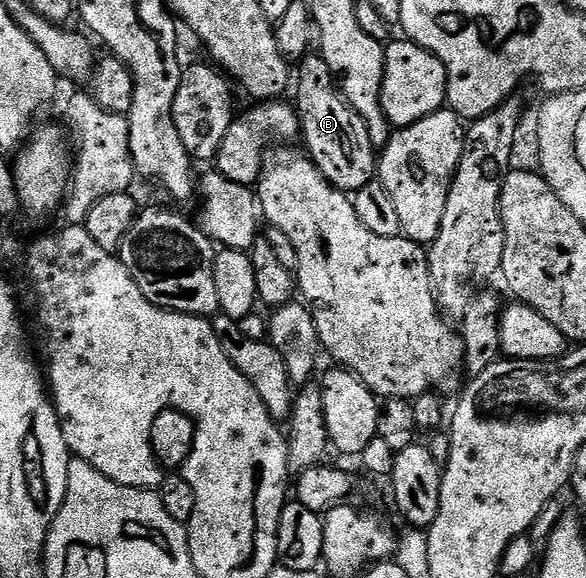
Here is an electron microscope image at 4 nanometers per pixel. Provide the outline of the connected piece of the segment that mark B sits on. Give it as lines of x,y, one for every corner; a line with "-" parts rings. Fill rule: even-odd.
315,53
308,54
298,60
299,72
293,75
293,91
295,87
295,99
293,106
299,112
299,129
301,140
307,148
306,154
318,171
325,176
328,181
339,191
354,193
365,185
369,185
377,175
377,149
369,141
369,129
355,110
345,102
340,88
333,82
330,69
325,65
325,61

